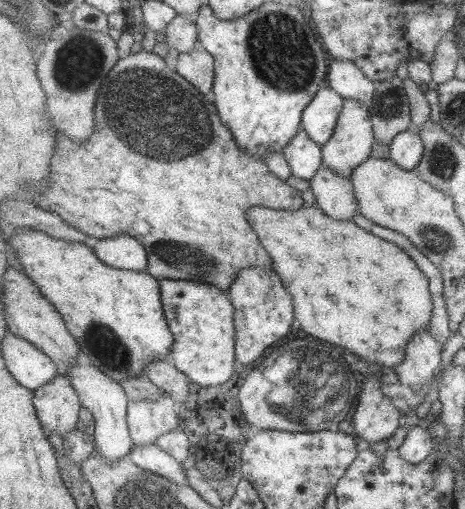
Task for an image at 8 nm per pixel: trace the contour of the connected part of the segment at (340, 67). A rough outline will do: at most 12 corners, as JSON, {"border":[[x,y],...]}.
{"border":[[333,58],[328,80],[344,99],[373,104],[374,81],[354,62]]}

